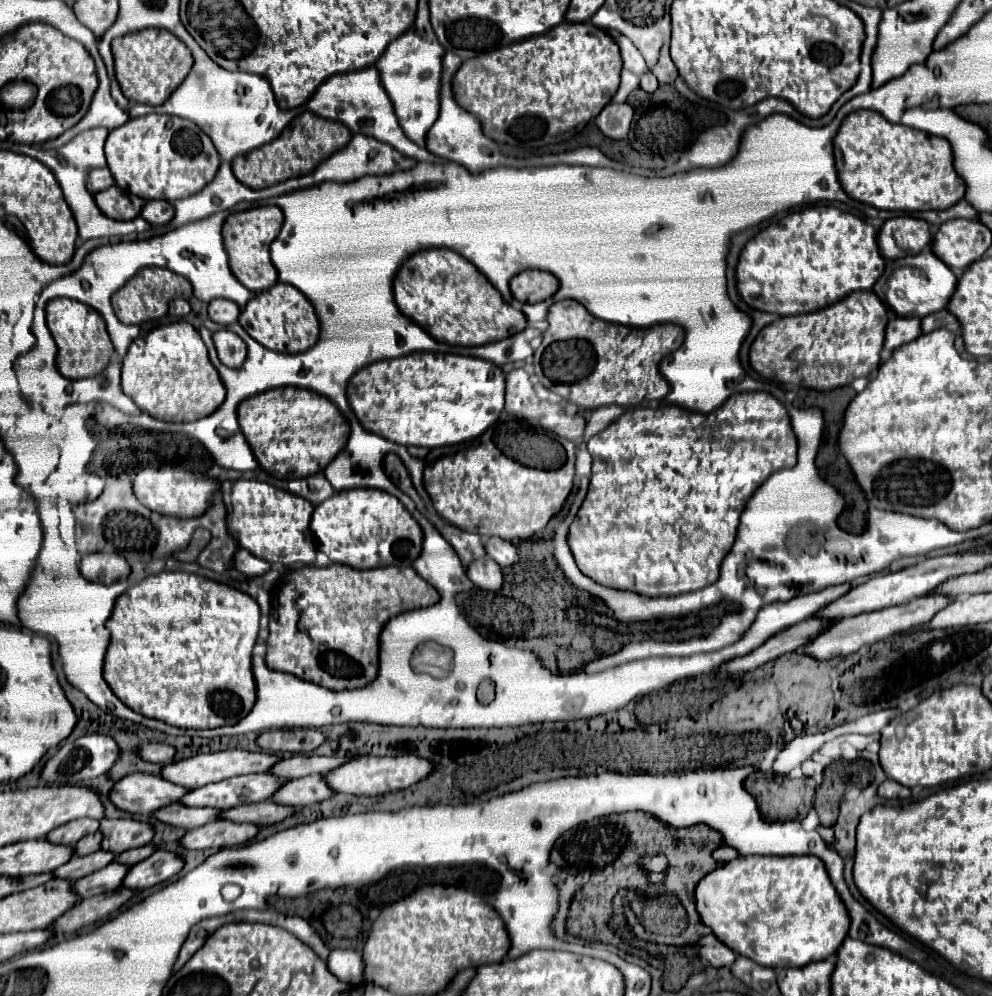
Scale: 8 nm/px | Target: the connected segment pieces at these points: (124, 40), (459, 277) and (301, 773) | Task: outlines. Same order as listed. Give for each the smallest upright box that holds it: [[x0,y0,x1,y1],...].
[[112,29,194,105],[394,249,528,347],[276,755,354,779]]

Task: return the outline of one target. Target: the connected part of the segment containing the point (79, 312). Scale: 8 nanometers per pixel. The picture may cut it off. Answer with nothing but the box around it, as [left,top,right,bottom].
[46,299,114,381]

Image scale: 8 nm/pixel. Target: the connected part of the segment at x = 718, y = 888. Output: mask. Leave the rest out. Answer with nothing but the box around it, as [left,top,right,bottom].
[696,855,850,969]

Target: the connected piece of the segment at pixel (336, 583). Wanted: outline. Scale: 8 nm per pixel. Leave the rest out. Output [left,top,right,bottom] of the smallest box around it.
[266,563,440,691]

